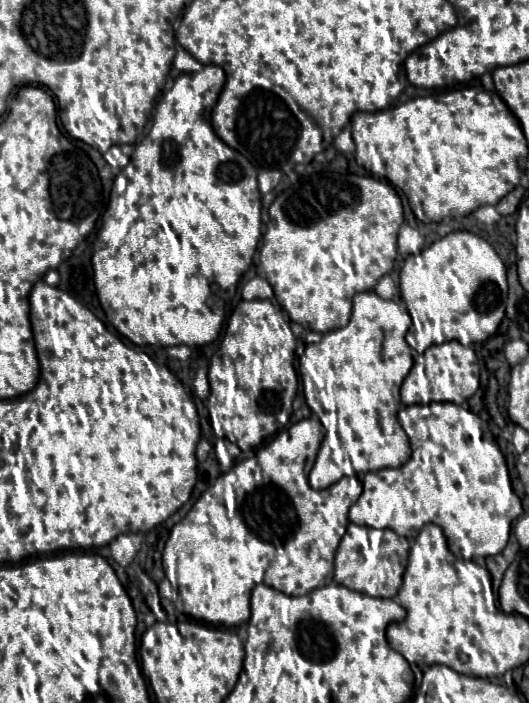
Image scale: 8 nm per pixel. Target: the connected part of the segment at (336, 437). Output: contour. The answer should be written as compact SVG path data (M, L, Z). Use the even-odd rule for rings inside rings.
M360 292L354 296L350 324L346 328L322 334L322 342L307 345L300 356L299 375L306 403L326 430L316 464L308 476L314 490L324 490L344 476L357 475L356 472L376 472L380 468L394 466L398 468L410 458L410 442L397 418L402 380L412 368L412 350L404 340L410 324L410 315L401 302L380 298L376 292Z

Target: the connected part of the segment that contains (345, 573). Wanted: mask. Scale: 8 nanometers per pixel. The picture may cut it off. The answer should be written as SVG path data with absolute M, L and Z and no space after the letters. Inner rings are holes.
M348 524L346 534L338 546L334 559L334 580L350 590L394 598L398 586L402 584L402 574L408 562L408 542L390 529L367 528L358 524Z

